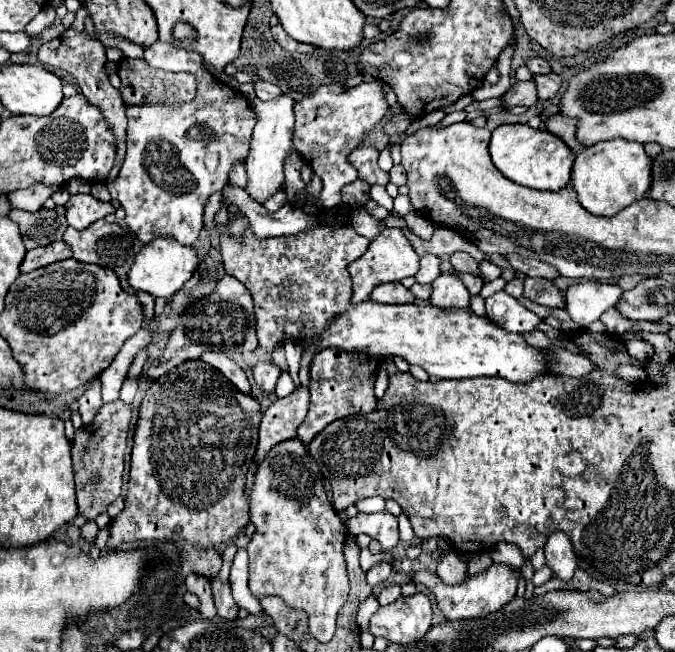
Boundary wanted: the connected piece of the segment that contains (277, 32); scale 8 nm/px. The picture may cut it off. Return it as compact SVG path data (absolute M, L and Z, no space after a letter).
M280 25L272 27L272 37L274 37L274 41L276 41L282 49L286 49L286 51L298 51L298 53L312 53L312 51L314 51L312 45L306 45L306 43L300 43L300 41L292 41L292 39L288 37L288 33L286 33Z

